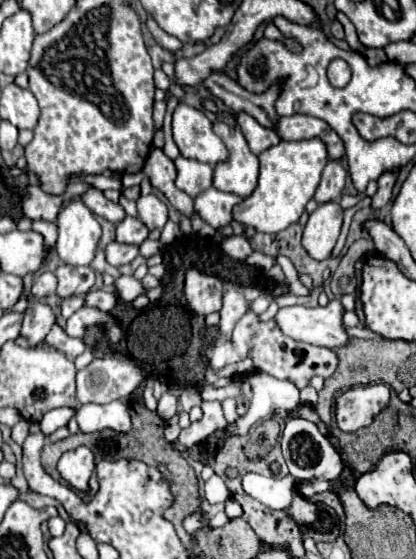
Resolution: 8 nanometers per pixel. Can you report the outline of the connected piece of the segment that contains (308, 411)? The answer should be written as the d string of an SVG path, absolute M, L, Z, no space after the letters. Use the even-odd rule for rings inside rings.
M300 407L300 417L304 417L304 419L308 419L308 421L312 421L318 429L320 429L320 433L322 435L328 435L328 429L326 429L326 425L320 421L320 417L316 415L316 411L312 409L312 407Z

